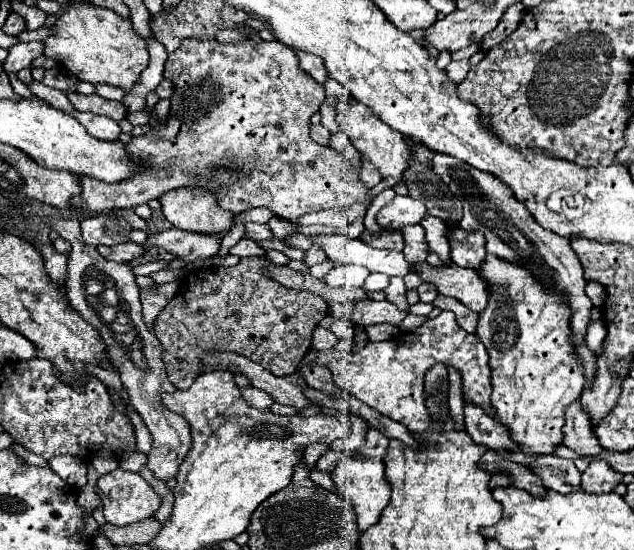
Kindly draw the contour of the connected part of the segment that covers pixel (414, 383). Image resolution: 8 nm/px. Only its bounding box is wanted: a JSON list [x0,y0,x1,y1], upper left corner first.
[327,311,497,433]

